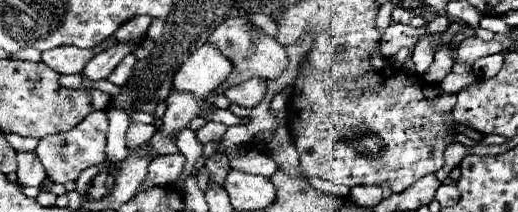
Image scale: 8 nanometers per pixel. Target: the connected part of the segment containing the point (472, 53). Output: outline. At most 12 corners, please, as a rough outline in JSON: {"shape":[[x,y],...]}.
{"shape":[[499,33],[491,41],[465,39],[455,49],[457,63],[499,53]]}

